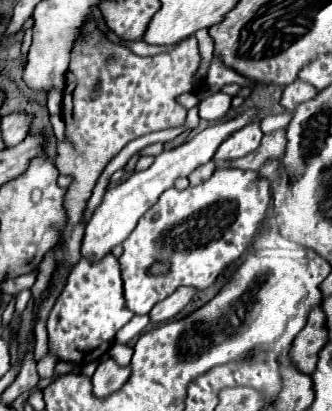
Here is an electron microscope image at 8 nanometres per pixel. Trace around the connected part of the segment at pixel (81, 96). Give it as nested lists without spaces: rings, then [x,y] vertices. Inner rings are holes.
[[[90,34],[90,38],[74,46],[70,68],[66,72],[62,106],[68,140],[58,144],[56,158],[56,168],[60,170],[60,174],[72,174],[74,180],[68,186],[66,194],[68,224],[62,234],[64,246],[56,254],[56,260],[62,260],[68,268],[78,262],[84,234],[82,212],[106,164],[134,138],[166,128],[184,126],[186,108],[182,108],[180,104],[176,106],[174,96],[192,90],[192,78],[198,66],[200,54],[196,38],[180,42],[172,52],[162,52],[150,58],[142,58],[132,52],[122,54],[120,50],[110,50],[110,44],[102,40],[100,34]],[[154,78],[158,78],[158,82]]]

